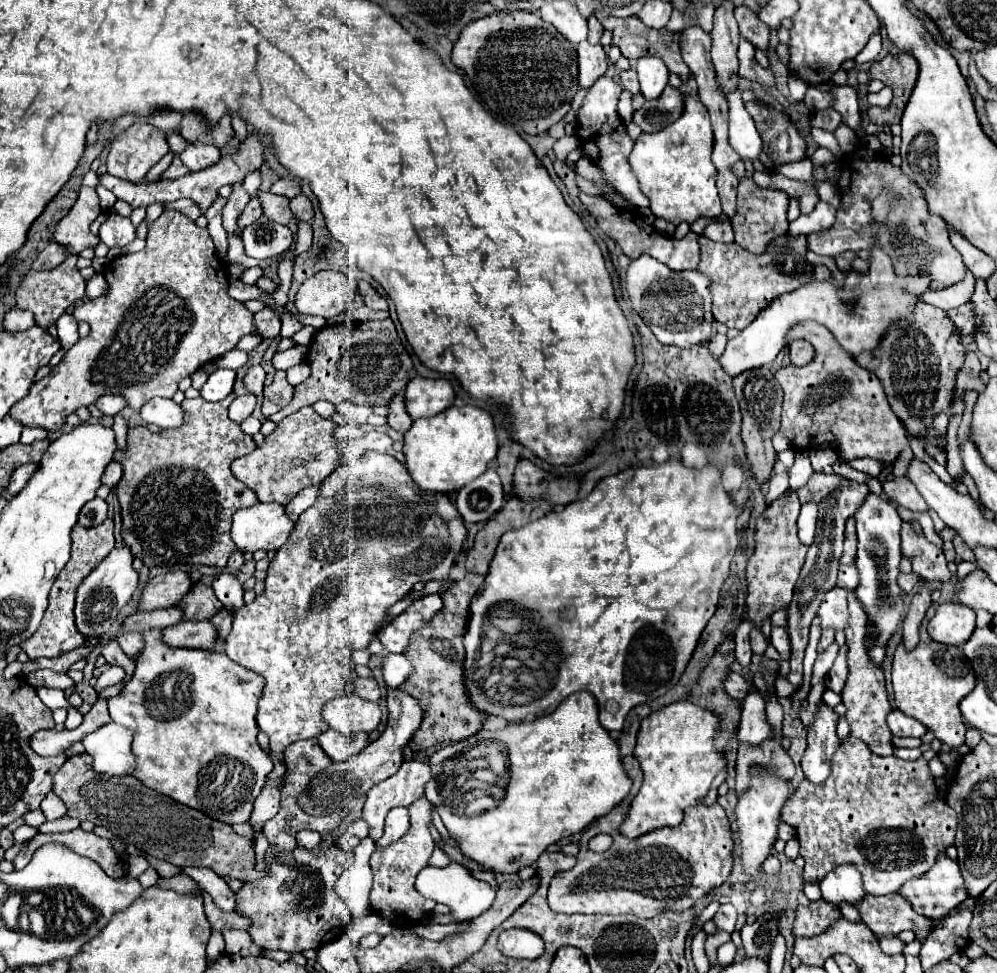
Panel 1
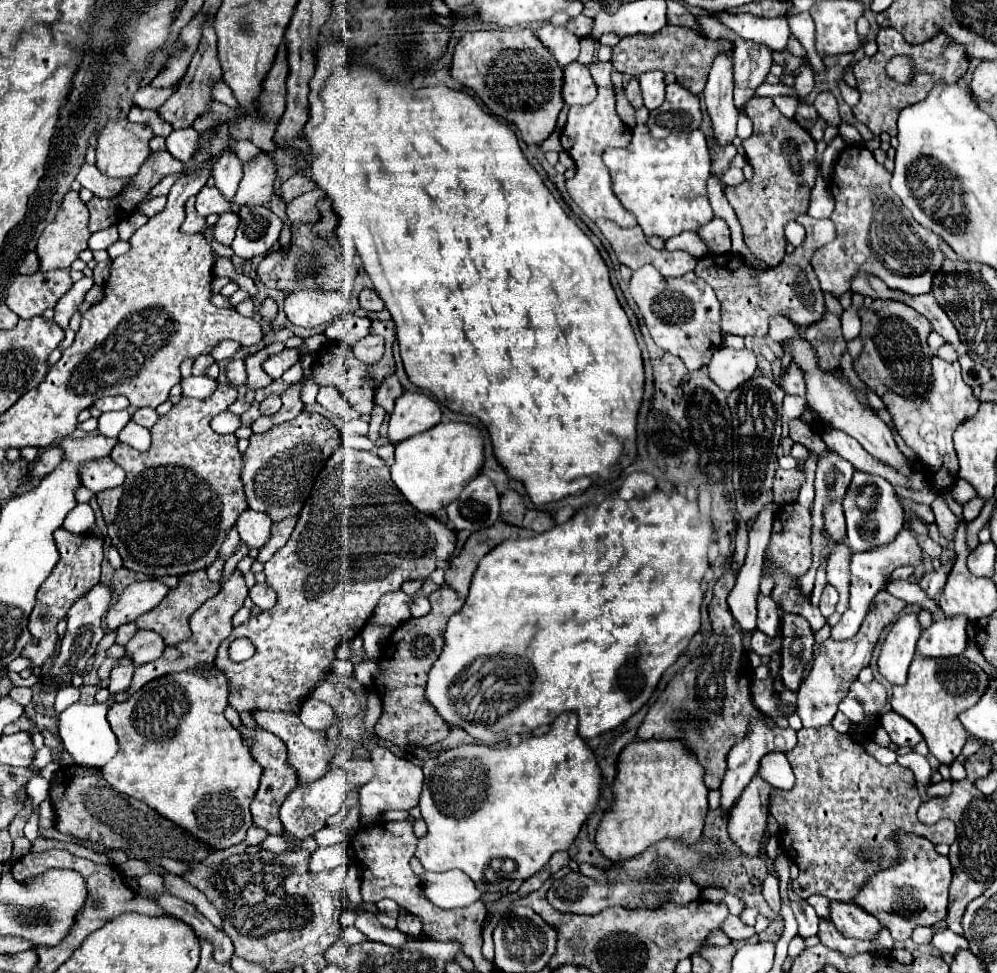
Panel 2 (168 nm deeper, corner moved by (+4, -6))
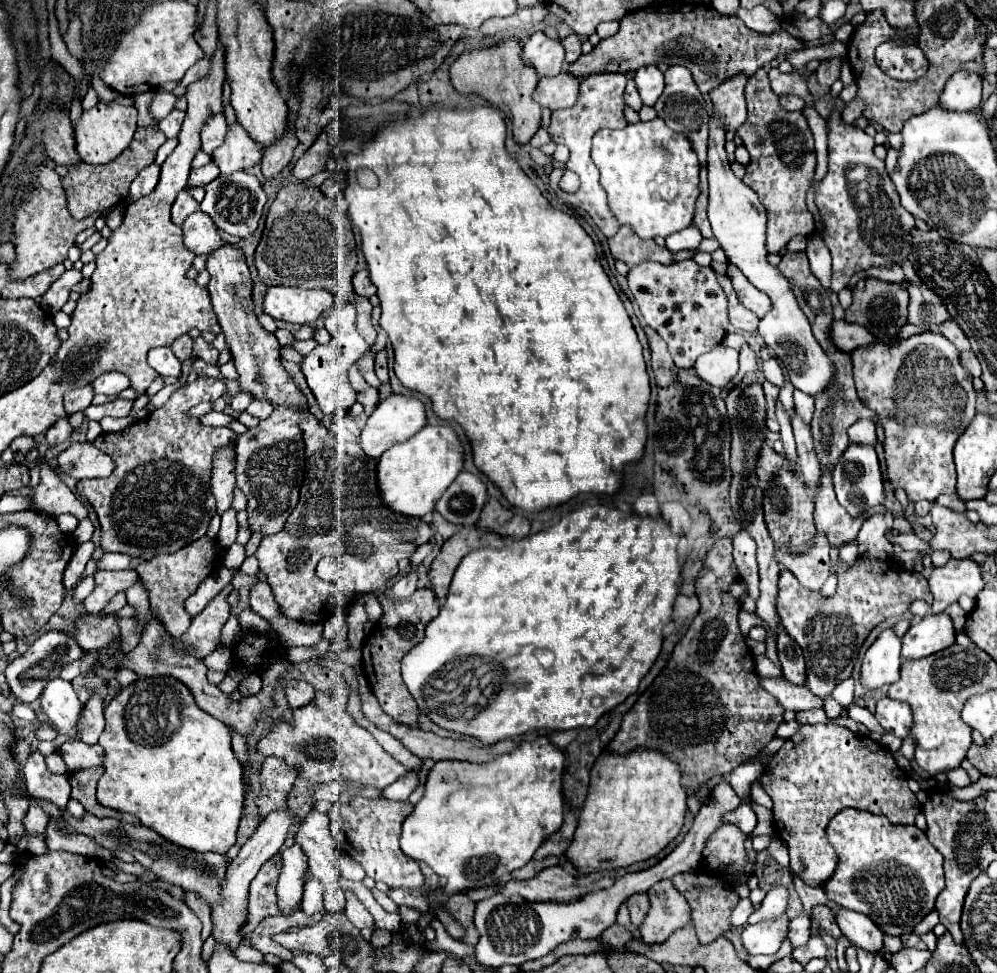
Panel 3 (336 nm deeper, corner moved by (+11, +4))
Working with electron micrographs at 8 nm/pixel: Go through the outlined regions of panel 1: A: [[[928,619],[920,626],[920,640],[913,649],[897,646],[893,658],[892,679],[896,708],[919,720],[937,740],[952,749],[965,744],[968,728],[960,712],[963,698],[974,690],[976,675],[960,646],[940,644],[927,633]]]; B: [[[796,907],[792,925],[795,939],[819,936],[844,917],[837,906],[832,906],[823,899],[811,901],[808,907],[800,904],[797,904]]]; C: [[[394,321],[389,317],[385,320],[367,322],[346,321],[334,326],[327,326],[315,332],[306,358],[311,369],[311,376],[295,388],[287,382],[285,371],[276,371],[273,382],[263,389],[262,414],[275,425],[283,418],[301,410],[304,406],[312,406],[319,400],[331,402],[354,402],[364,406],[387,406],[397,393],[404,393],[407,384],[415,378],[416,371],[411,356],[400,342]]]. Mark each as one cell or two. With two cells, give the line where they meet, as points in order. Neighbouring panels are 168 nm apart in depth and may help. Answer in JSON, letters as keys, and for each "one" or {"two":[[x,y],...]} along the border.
{"A":"one","B":"one","C":{"two":[[294,388],[292,398],[268,419]]}}

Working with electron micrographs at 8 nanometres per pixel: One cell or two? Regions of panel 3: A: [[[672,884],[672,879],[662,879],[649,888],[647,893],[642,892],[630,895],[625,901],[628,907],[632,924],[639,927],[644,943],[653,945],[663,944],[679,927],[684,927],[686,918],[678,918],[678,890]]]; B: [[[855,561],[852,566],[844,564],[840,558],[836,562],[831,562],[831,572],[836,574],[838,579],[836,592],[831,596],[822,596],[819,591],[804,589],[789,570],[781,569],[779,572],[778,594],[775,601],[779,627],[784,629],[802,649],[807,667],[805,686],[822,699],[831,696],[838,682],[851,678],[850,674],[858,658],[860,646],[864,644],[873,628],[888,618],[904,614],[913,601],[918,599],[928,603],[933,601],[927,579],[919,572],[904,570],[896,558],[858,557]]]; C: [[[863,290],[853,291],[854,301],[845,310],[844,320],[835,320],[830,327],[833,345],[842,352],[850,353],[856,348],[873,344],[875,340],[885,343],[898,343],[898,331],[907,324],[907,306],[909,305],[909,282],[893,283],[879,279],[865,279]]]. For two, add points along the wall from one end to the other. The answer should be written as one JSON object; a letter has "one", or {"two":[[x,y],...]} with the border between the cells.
{"A":{"two":[[647,893],[648,909],[639,926]]},"B":"one","C":{"two":[[844,319],[864,325],[874,334],[876,339]]}}

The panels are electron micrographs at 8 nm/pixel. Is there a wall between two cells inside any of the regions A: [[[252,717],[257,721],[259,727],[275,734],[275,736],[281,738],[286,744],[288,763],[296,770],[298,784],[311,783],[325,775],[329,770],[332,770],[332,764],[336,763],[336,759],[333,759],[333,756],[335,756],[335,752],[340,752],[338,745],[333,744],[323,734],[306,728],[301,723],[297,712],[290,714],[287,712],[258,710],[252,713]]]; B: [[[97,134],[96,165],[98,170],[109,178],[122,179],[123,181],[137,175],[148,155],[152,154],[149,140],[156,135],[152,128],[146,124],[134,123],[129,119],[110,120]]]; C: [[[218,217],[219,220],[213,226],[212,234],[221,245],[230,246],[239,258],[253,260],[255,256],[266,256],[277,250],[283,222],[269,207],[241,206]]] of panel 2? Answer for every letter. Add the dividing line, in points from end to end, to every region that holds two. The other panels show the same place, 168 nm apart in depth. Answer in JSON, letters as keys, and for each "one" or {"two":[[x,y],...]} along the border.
{"A":"one","B":"one","C":{"two":[[234,209],[239,222],[230,245]]}}

